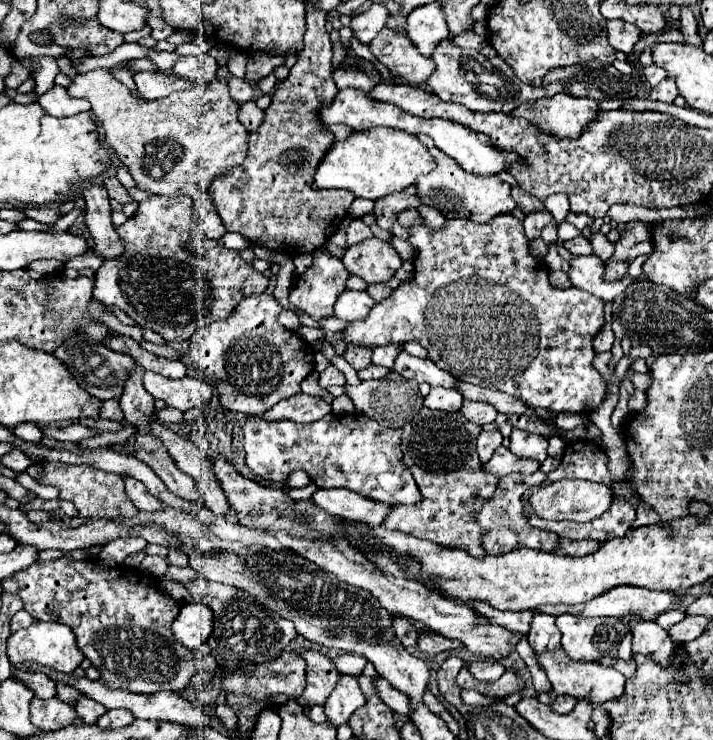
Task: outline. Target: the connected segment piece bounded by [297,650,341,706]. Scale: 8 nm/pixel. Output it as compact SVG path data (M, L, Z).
M299 650L299 654L305 656L305 660L307 660L307 664L309 664L309 672L307 672L307 688L305 688L303 696L301 696L301 700L297 700L297 702L301 702L303 706L325 704L329 692L333 690L333 684L339 680L341 674L335 670L333 660L331 660L329 656L325 656L323 652L315 652L315 650Z

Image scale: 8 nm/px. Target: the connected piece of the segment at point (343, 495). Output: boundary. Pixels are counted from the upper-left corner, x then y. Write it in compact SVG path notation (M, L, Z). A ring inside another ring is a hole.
M345 488L317 490L313 494L313 502L337 518L357 520L357 522L365 522L373 526L383 524L383 520L391 512L389 504L381 504L365 496L357 496L357 492L349 492Z

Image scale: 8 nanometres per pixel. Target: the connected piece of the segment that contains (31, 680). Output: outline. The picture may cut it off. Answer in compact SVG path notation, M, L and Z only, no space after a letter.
M15 670L15 676L21 678L23 682L27 682L27 686L35 692L35 698L41 698L41 700L49 700L49 698L55 698L57 696L57 690L55 690L55 682L49 680L45 674L41 672L17 672Z

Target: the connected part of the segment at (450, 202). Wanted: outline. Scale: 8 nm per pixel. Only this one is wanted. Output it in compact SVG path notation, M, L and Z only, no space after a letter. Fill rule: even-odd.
M417 136L429 150L429 154L433 156L433 160L437 162L437 170L421 176L421 180L417 180L417 188L419 188L419 196L421 200L425 200L427 206L441 210L447 218L469 218L477 224L487 224L489 220L493 220L499 214L509 214L511 210L517 208L515 200L511 198L511 186L507 182L503 182L499 176L491 176L491 178L481 178L481 176L473 176L473 174L465 174L465 170L447 154L443 154L441 150L435 148L433 140L429 140L429 136Z

